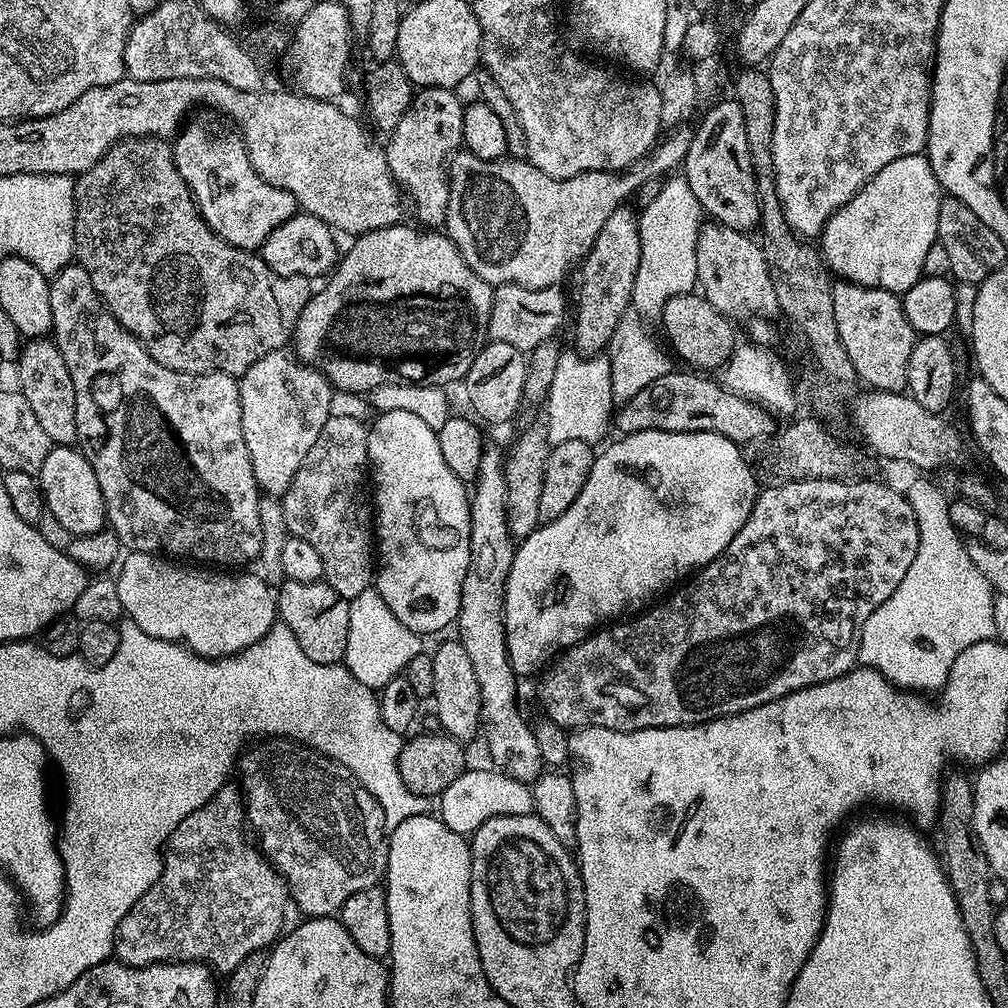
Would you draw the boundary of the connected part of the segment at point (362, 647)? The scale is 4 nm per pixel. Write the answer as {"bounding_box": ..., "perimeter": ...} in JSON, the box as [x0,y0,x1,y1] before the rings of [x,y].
{"bounding_box":[342,587,422,690],"perimeter":[[[375,587],[362,590],[362,594],[348,601],[348,605],[350,606],[350,634],[346,637],[346,654],[342,663],[350,670],[350,674],[354,674],[354,678],[358,678],[358,682],[362,682],[362,686],[373,690],[382,689],[386,686],[386,682],[401,675],[407,669],[410,660],[422,652],[421,633],[402,626],[402,622],[394,618],[394,610],[386,606],[386,598],[382,598],[382,594],[377,592]]]}

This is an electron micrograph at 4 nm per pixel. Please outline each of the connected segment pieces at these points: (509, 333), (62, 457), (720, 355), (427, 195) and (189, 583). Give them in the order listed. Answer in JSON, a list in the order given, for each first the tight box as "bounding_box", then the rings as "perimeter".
[{"bounding_box":[488,284,570,354],"perimeter":[[[497,284],[492,294],[492,310],[490,326],[488,327],[489,341],[497,340],[514,346],[518,351],[529,354],[534,349],[551,341],[564,324],[564,315],[569,315],[570,304],[560,293],[559,287],[555,288],[527,288],[517,284]]]},{"bounding_box":[38,446,105,536],"perimeter":[[[53,446],[50,454],[46,454],[46,462],[38,473],[40,488],[44,491],[44,507],[54,514],[72,536],[85,536],[105,531],[104,499],[98,486],[98,478],[94,478],[94,470],[83,452],[76,446]]]},{"bounding_box":[662,291,738,374],"perimeter":[[[695,291],[683,292],[670,298],[662,313],[663,320],[664,332],[672,343],[671,351],[676,351],[688,363],[685,365],[701,373],[712,374],[715,373],[715,368],[716,371],[723,369],[738,346],[737,325],[718,310],[714,310],[707,298]]]},{"bounding_box":[384,88,466,230],"perimeter":[[[422,88],[419,89],[413,95],[410,106],[406,110],[406,114],[402,114],[402,122],[398,122],[398,126],[393,130],[392,133],[387,137],[388,144],[384,148],[384,156],[388,160],[388,165],[390,166],[390,174],[396,179],[397,184],[400,185],[401,189],[406,193],[407,199],[410,201],[412,199],[412,204],[416,207],[416,216],[421,220],[419,223],[423,225],[425,229],[436,230],[444,224],[444,219],[446,218],[446,210],[448,209],[448,174],[447,167],[450,157],[463,145],[464,135],[462,134],[462,118],[464,117],[464,110],[466,107],[465,101],[460,101],[456,97],[457,93],[450,88]]]},{"bounding_box":[114,552,277,660],"perimeter":[[[128,552],[119,561],[119,568],[120,573],[115,573],[114,579],[118,586],[118,598],[122,598],[124,616],[142,626],[146,634],[182,644],[198,656],[219,660],[222,656],[245,652],[247,648],[257,644],[272,629],[272,625],[277,623],[276,592],[273,585],[267,584],[259,574],[252,573],[251,576],[250,573],[244,572],[241,576],[231,576],[228,573],[231,571],[228,570],[213,570],[208,566],[185,566],[151,552]]]}]

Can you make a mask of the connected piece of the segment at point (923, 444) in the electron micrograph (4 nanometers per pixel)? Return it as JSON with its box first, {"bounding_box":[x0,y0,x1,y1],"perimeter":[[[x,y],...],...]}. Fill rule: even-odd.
{"bounding_box":[852,392,964,468],"perimeter":[[[862,392],[855,397],[856,409],[852,416],[856,419],[861,438],[878,455],[888,460],[913,464],[916,468],[952,468],[963,458],[964,442],[955,426],[947,424],[941,413],[918,406],[918,402],[904,392]]]}

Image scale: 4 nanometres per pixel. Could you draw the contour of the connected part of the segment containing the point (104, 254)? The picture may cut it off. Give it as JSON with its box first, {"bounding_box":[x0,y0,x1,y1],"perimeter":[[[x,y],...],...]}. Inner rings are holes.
{"bounding_box":[74,136,314,377],"perimeter":[[[135,136],[125,138],[117,142],[112,149],[105,154],[90,170],[80,173],[75,177],[76,189],[76,221],[74,222],[74,253],[75,263],[80,264],[90,274],[90,282],[94,282],[94,290],[102,298],[102,302],[114,314],[114,318],[128,331],[135,340],[140,341],[162,366],[166,366],[175,372],[185,372],[195,376],[205,376],[208,372],[221,372],[227,376],[241,377],[258,358],[262,358],[271,352],[281,351],[284,344],[289,343],[290,337],[296,331],[296,323],[306,310],[306,302],[312,297],[314,291],[313,281],[306,276],[280,276],[270,266],[266,266],[263,255],[256,252],[247,252],[244,248],[234,246],[226,242],[202,218],[196,201],[192,199],[192,192],[188,189],[188,183],[178,174],[178,166],[172,157],[172,144],[167,139],[154,136]]]}

